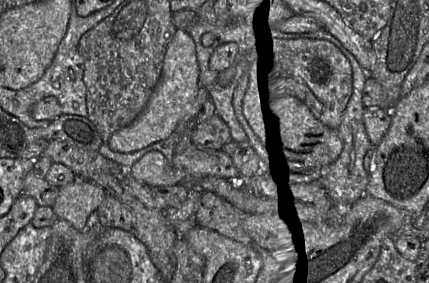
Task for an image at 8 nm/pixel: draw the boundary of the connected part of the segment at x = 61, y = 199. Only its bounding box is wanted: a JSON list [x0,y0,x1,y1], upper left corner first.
[52,179,106,229]

